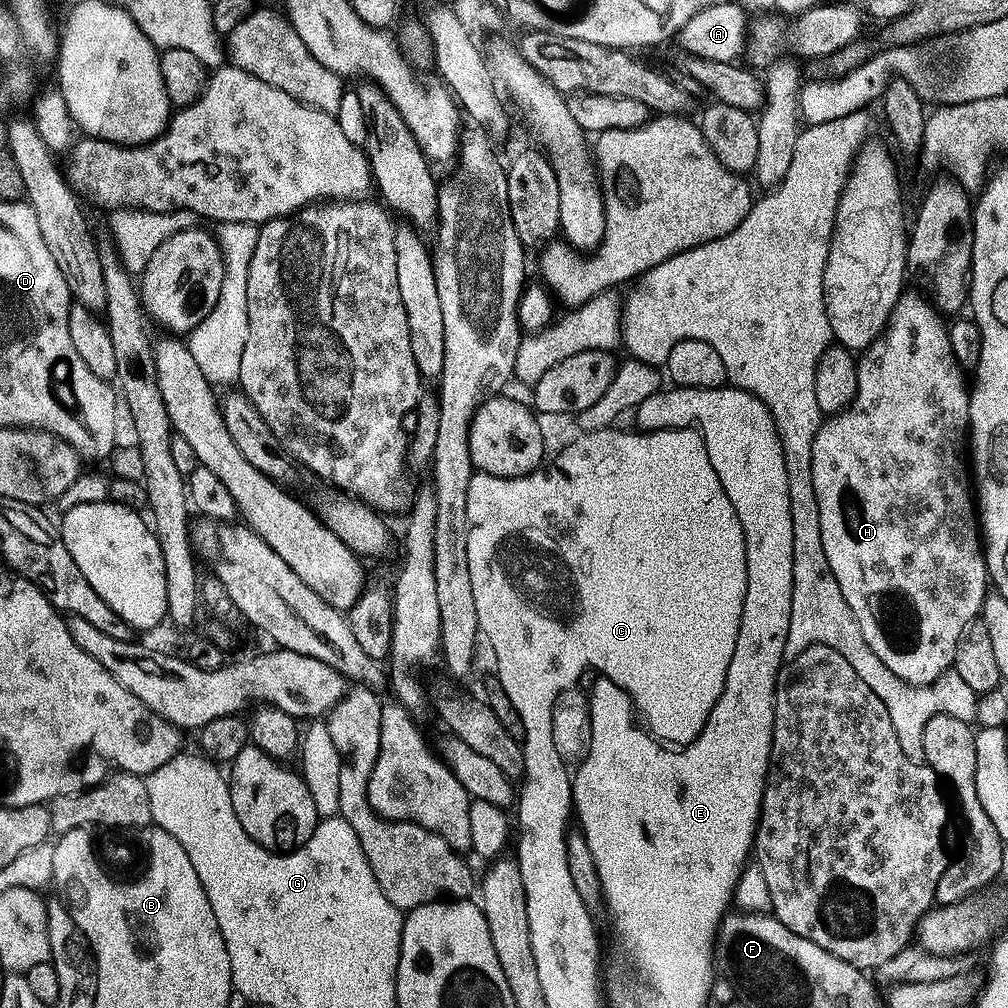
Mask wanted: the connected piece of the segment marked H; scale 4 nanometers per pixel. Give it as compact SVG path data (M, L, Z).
M905 290L900 293L898 302L894 306L894 310L890 314L888 324L884 328L884 333L878 337L875 342L864 349L862 355L859 357L856 365L856 373L858 374L858 386L856 387L856 396L852 403L842 412L838 412L827 417L828 420L824 425L815 429L815 436L811 441L812 454L813 454L813 486L817 494L817 502L820 507L821 516L821 533L824 535L824 553L830 562L830 570L834 574L834 578L838 582L838 586L842 590L842 594L846 598L846 602L850 606L850 610L854 614L854 618L858 622L858 626L864 635L864 641L870 646L870 650L874 650L874 654L878 654L878 658L882 658L882 662L894 674L898 674L898 678L902 678L908 684L915 684L917 686L931 686L937 680L943 677L944 673L953 667L956 658L956 647L961 642L962 637L965 635L964 627L971 622L972 619L981 615L984 607L984 597L989 595L990 592L990 577L988 575L987 562L985 560L985 549L982 547L982 533L978 527L978 508L974 503L974 484L970 479L970 464L966 459L966 445L969 443L969 419L968 419L968 402L969 402L969 385L965 382L964 385L964 372L960 369L960 364L956 361L956 356L952 353L952 340L948 337L948 328L943 324L941 313L933 308L931 303L919 291L911 292Z

